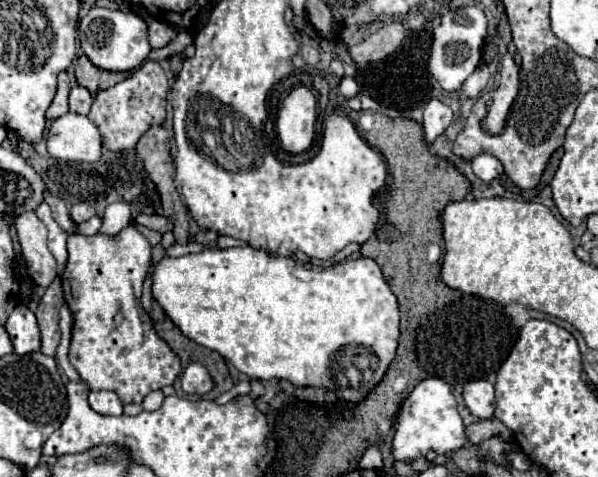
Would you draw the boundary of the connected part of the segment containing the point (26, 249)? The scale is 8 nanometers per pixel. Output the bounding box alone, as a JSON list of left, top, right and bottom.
[16,211,56,289]

